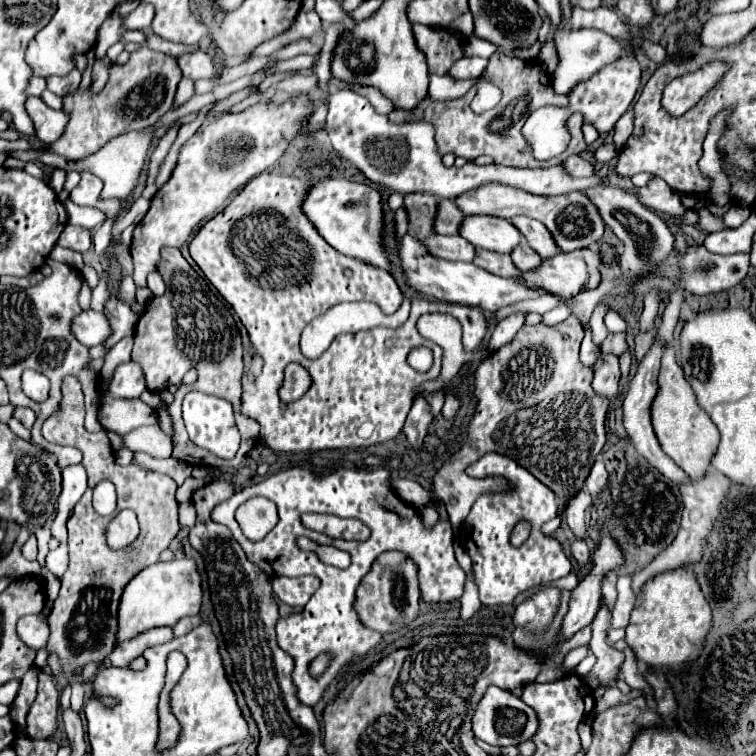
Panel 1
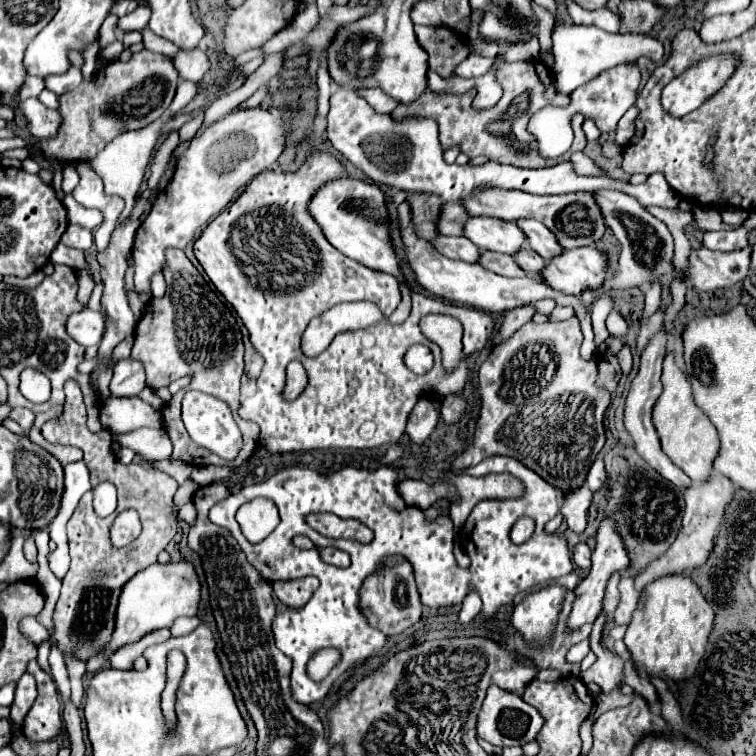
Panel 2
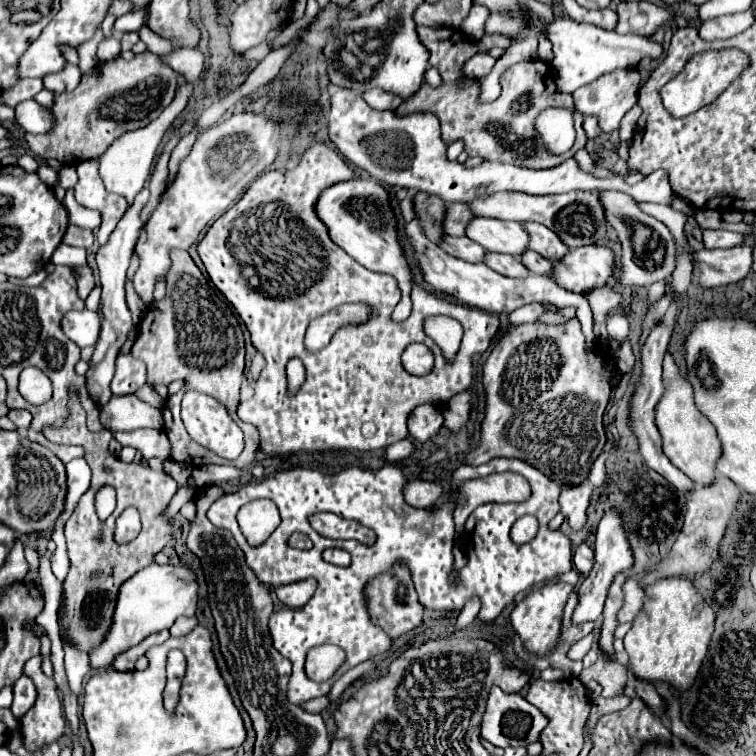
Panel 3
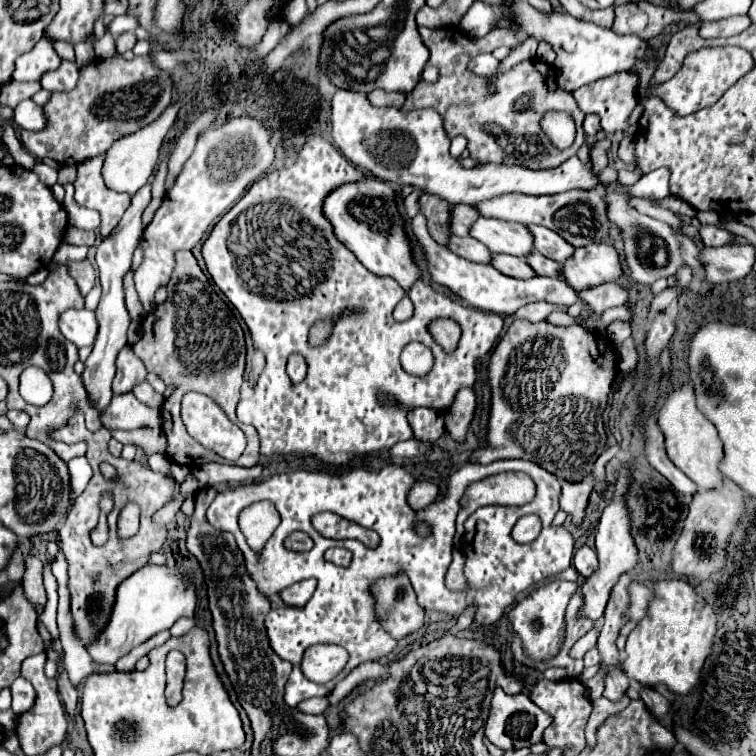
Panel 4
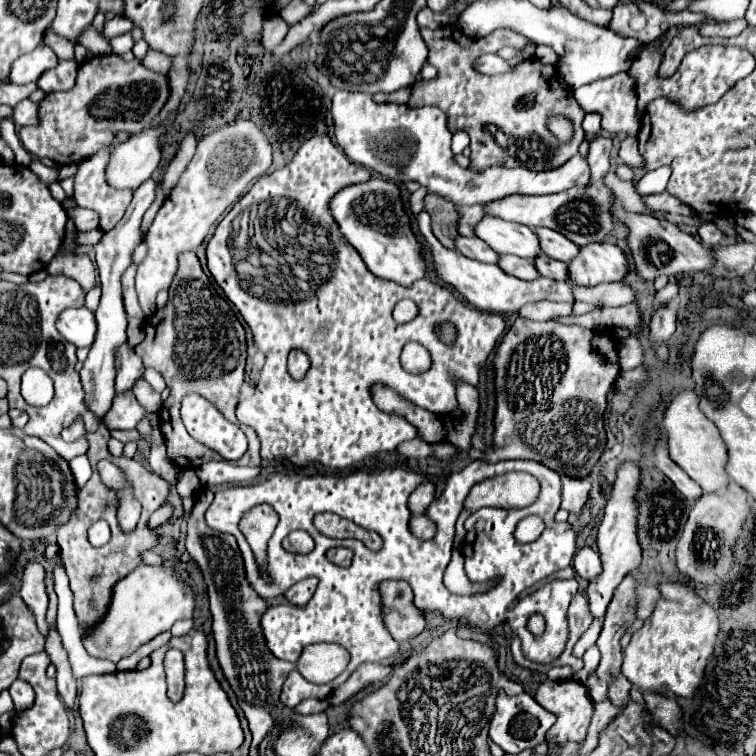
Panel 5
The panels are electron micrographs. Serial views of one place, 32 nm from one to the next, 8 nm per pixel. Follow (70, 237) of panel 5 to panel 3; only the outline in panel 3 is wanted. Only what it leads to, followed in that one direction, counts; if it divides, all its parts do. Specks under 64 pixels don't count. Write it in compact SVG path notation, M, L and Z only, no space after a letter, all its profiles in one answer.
M88 264L84 266L74 266L72 268L76 280L78 280L78 292L80 292L80 298L86 300L86 296L90 294L90 290L94 288L94 274L92 274L92 268Z

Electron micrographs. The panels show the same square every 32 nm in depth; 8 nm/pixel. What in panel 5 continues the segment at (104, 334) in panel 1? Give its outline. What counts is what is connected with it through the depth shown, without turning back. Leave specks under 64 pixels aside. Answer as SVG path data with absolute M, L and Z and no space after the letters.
M86 306L68 308L58 316L56 328L74 346L90 346L96 336L96 318Z

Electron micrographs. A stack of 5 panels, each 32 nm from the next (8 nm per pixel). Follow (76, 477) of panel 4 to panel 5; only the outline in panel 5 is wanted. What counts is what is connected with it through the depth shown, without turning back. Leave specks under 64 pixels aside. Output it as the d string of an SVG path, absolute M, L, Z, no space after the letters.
M76 456L74 460L70 460L70 468L72 468L72 474L76 476L76 484L80 484L80 488L92 476L92 468L90 468L90 462L86 456Z

